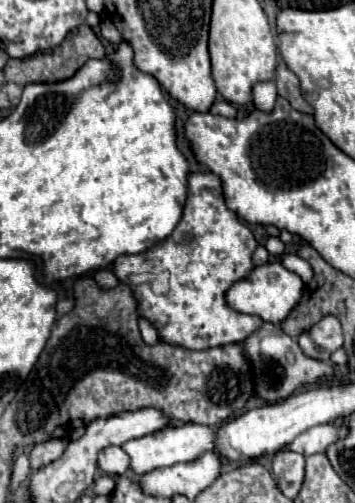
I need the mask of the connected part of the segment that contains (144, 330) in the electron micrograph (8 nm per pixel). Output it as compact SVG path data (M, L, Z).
M139 318L139 328L141 328L141 336L143 336L143 340L147 342L147 344L155 344L157 340L159 340L159 334L157 334L157 330L151 326L151 322L147 320L147 318Z

